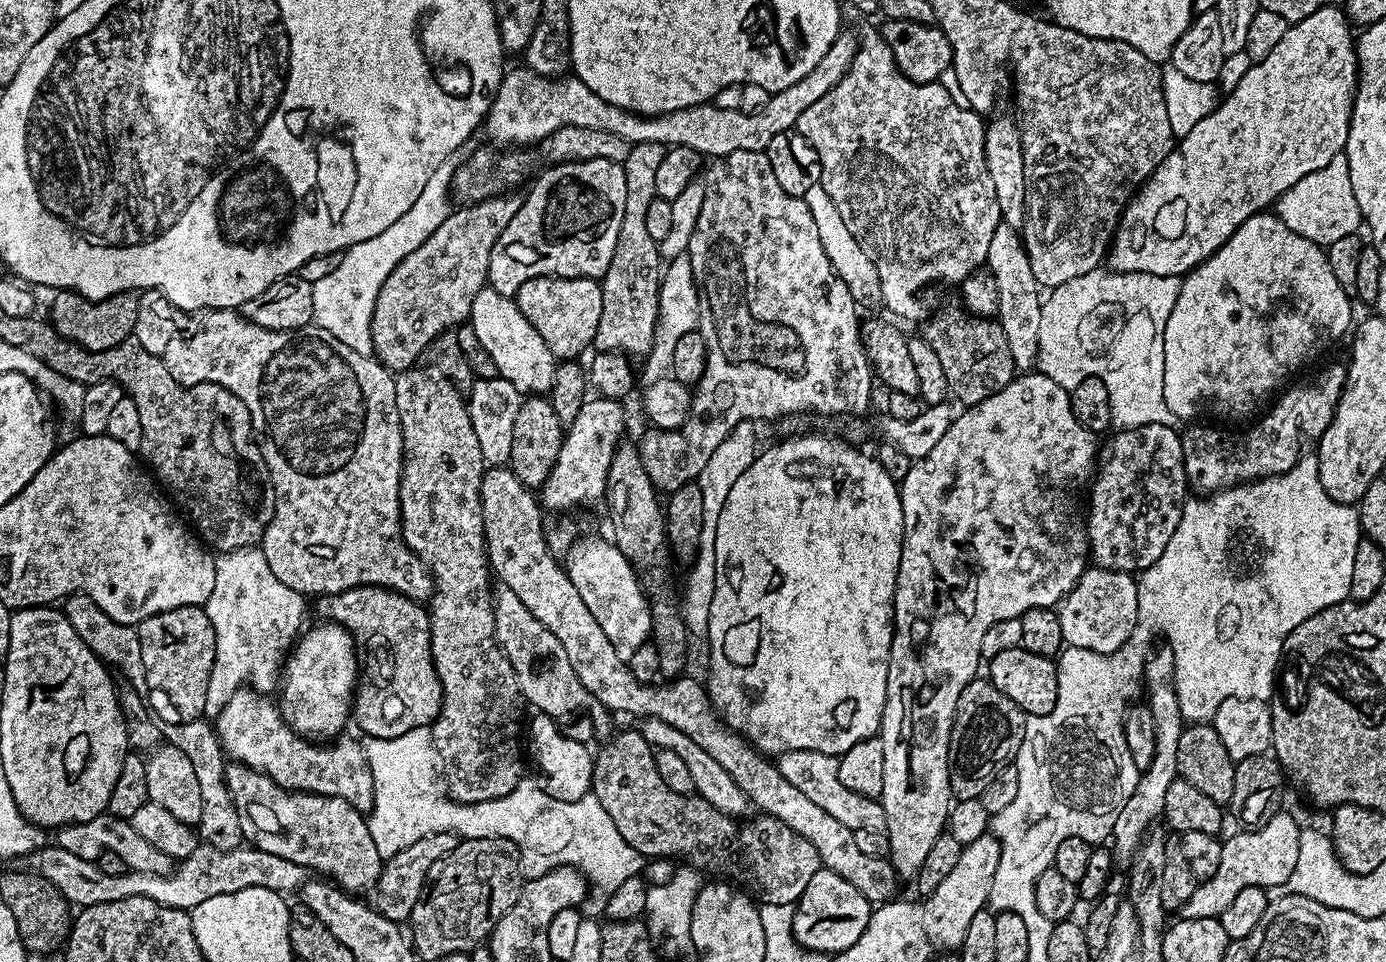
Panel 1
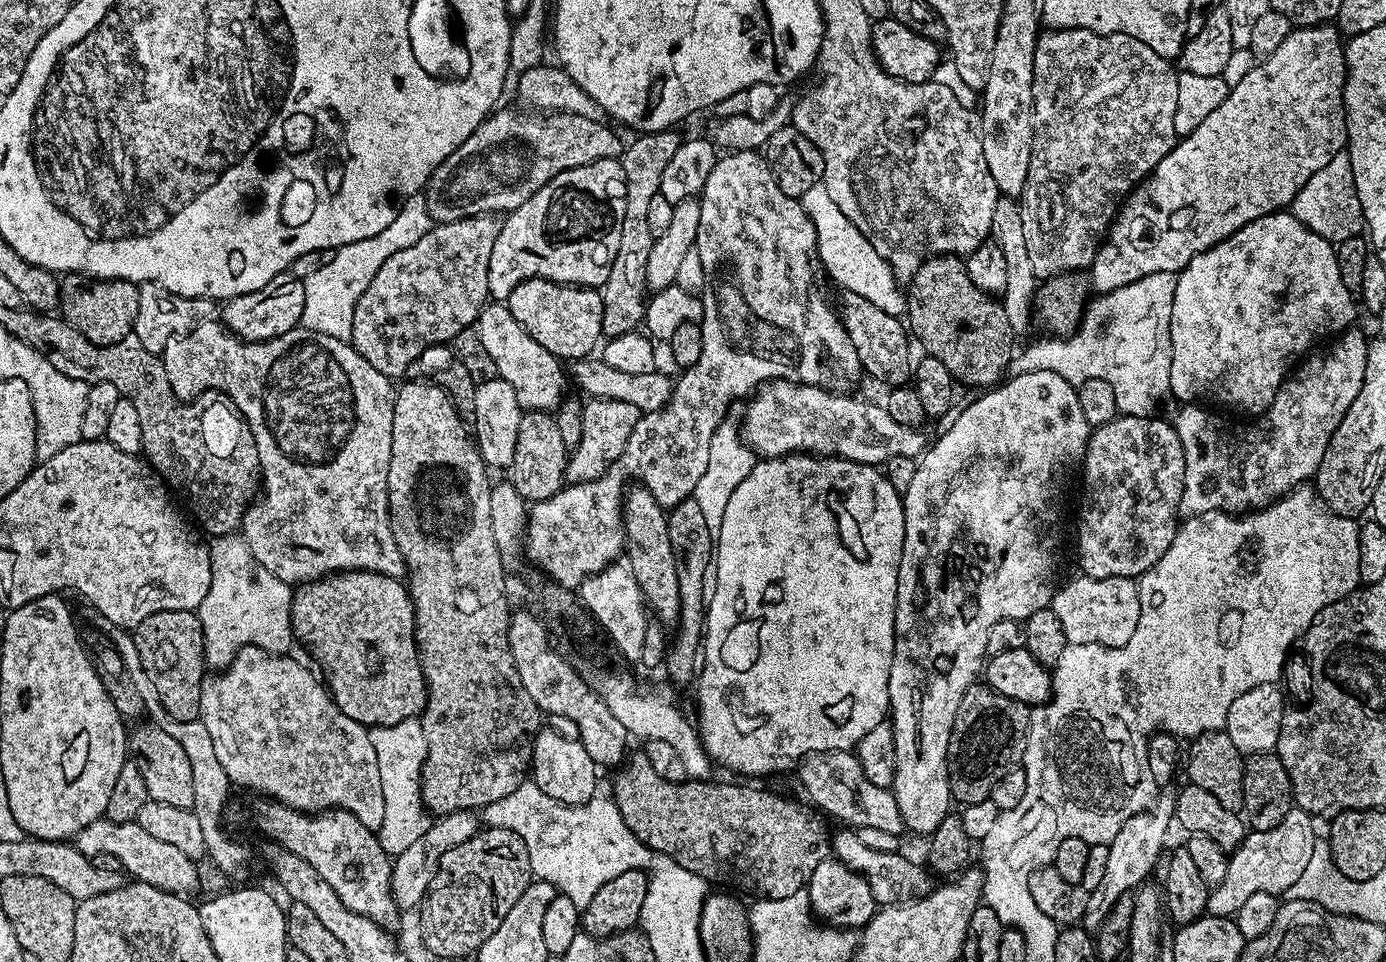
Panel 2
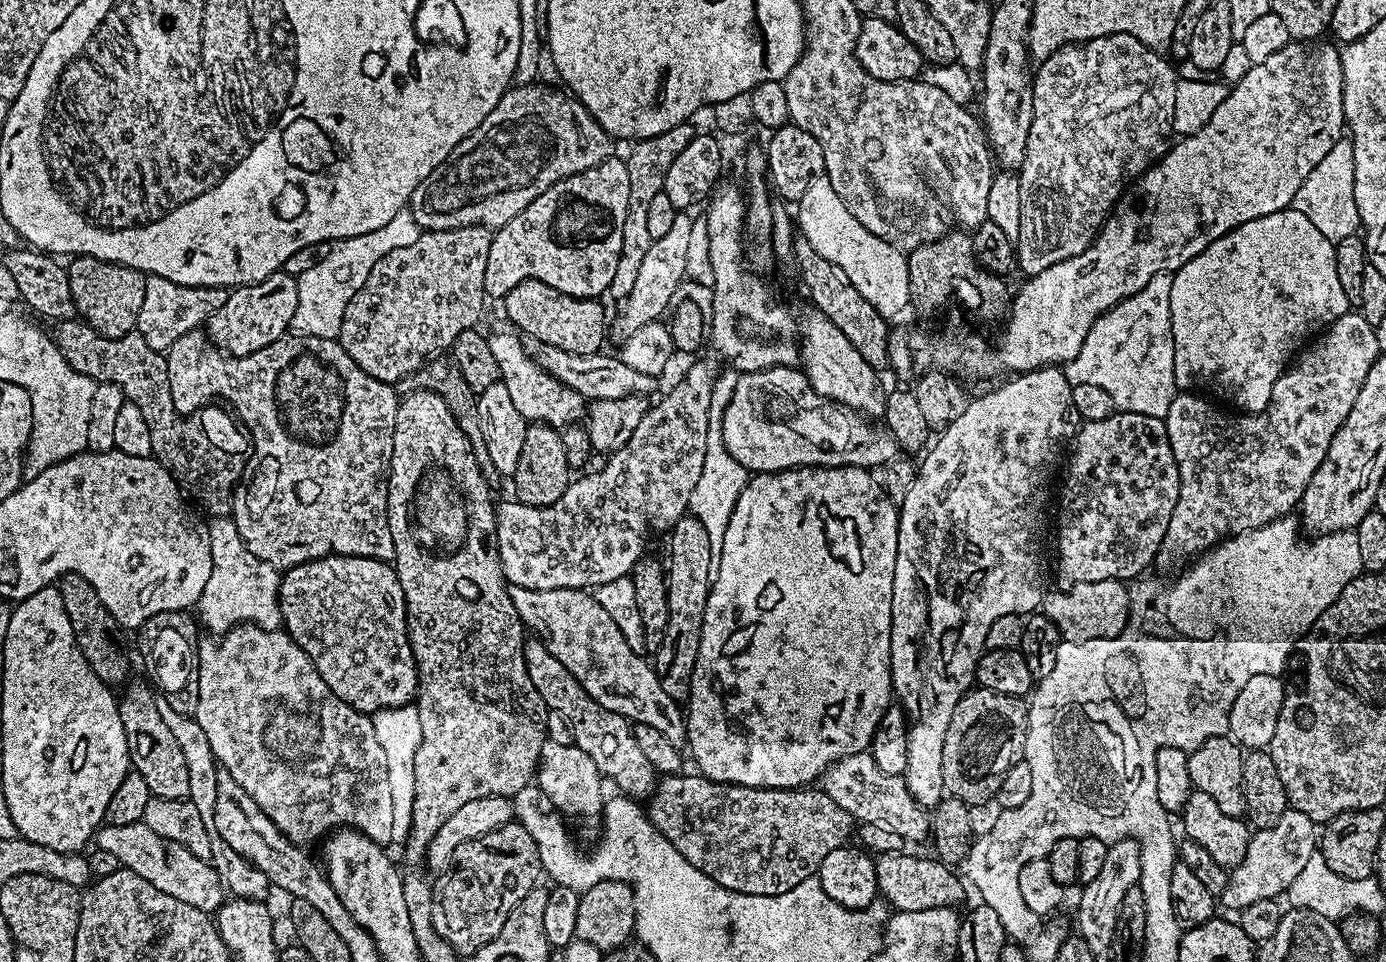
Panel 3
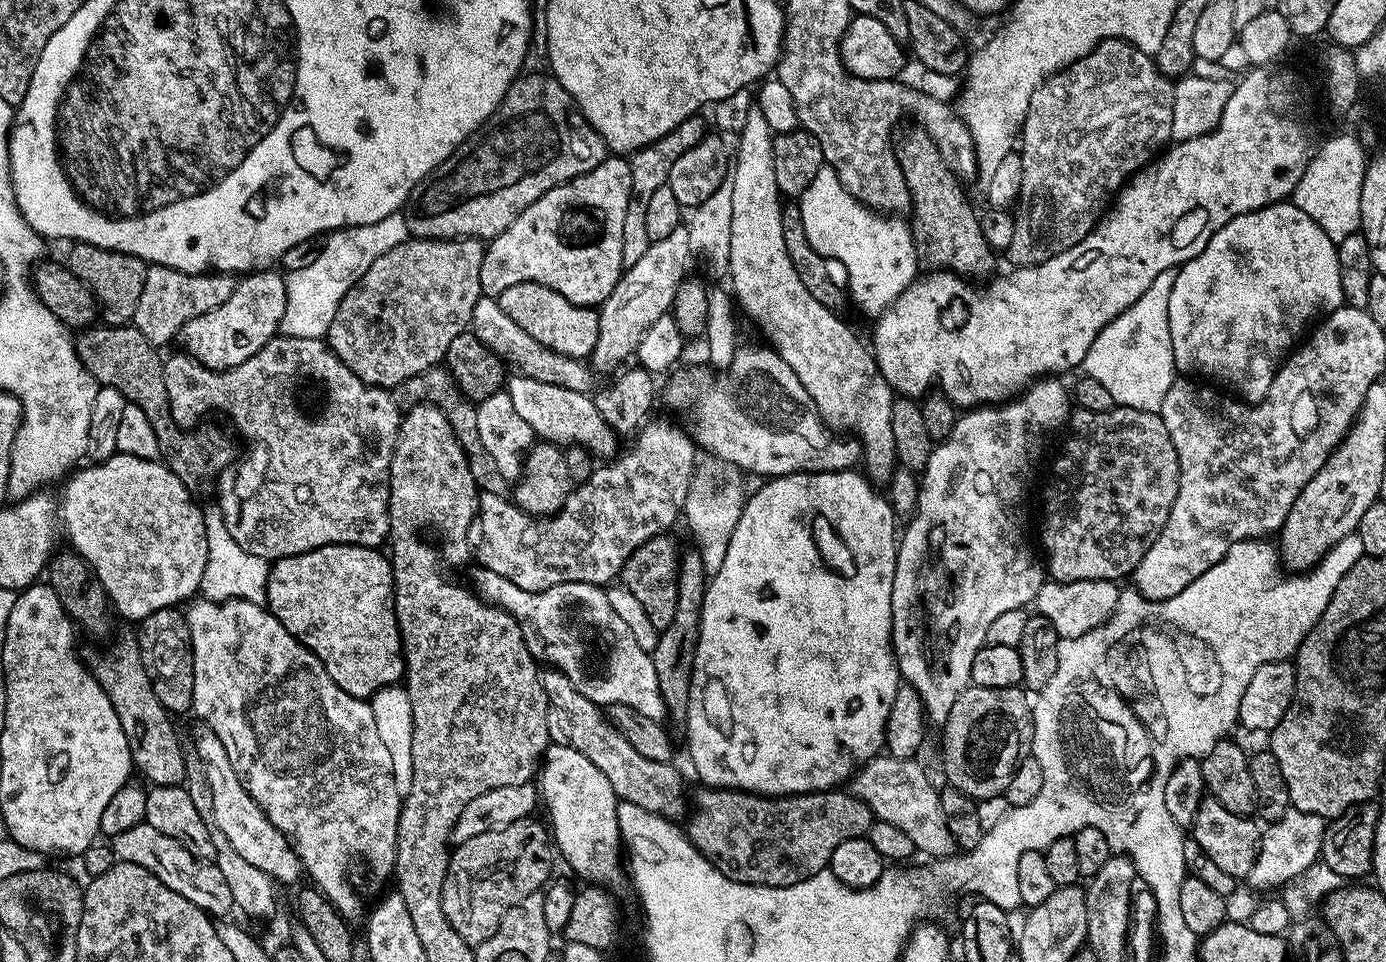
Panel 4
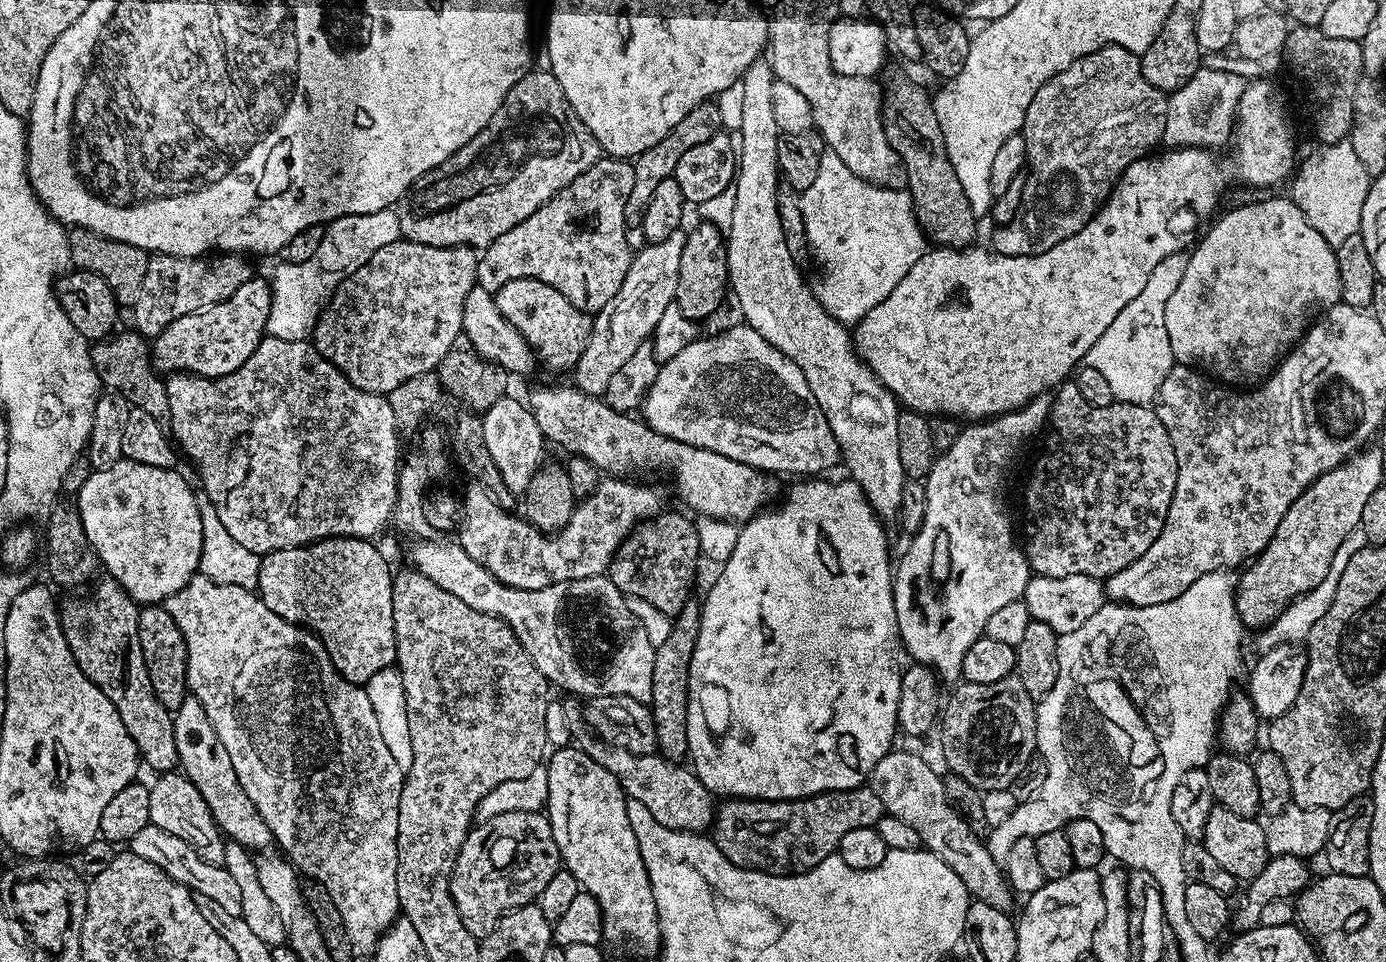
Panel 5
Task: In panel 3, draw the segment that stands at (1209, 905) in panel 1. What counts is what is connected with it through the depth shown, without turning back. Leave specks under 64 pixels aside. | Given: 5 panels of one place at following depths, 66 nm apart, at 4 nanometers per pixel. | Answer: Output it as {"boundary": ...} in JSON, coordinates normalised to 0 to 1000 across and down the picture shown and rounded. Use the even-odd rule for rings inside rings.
{"boundary":[[[926,844],[925,850],[918,861],[910,861],[904,868],[902,879],[899,884],[899,892],[892,902],[888,903],[886,920],[882,932],[882,940],[890,946],[902,942],[902,938],[919,936],[926,932],[929,922],[939,909],[942,896],[950,889],[951,861],[942,846]]]}

